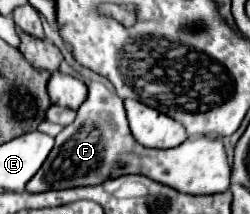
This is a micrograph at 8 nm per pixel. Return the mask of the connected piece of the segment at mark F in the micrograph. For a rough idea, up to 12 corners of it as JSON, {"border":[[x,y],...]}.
{"border":[[88,84],[26,192],[144,174],[188,194],[230,188],[220,138],[140,146],[122,98]]}

